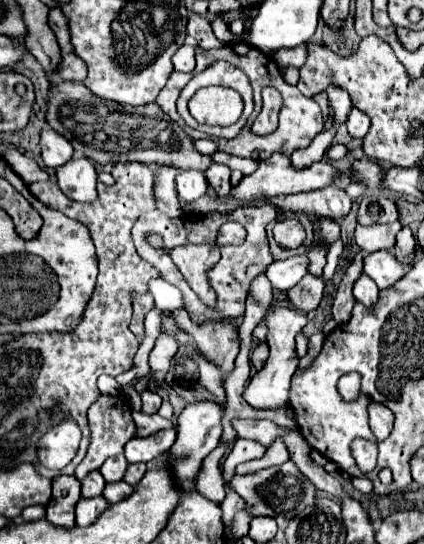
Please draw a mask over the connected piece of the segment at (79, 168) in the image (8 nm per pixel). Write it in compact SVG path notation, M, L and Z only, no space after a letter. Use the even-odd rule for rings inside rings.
M71 159L67 161L63 167L57 167L57 183L59 183L59 189L75 199L75 201L93 201L97 197L97 173L95 173L95 165L89 161L89 159Z

